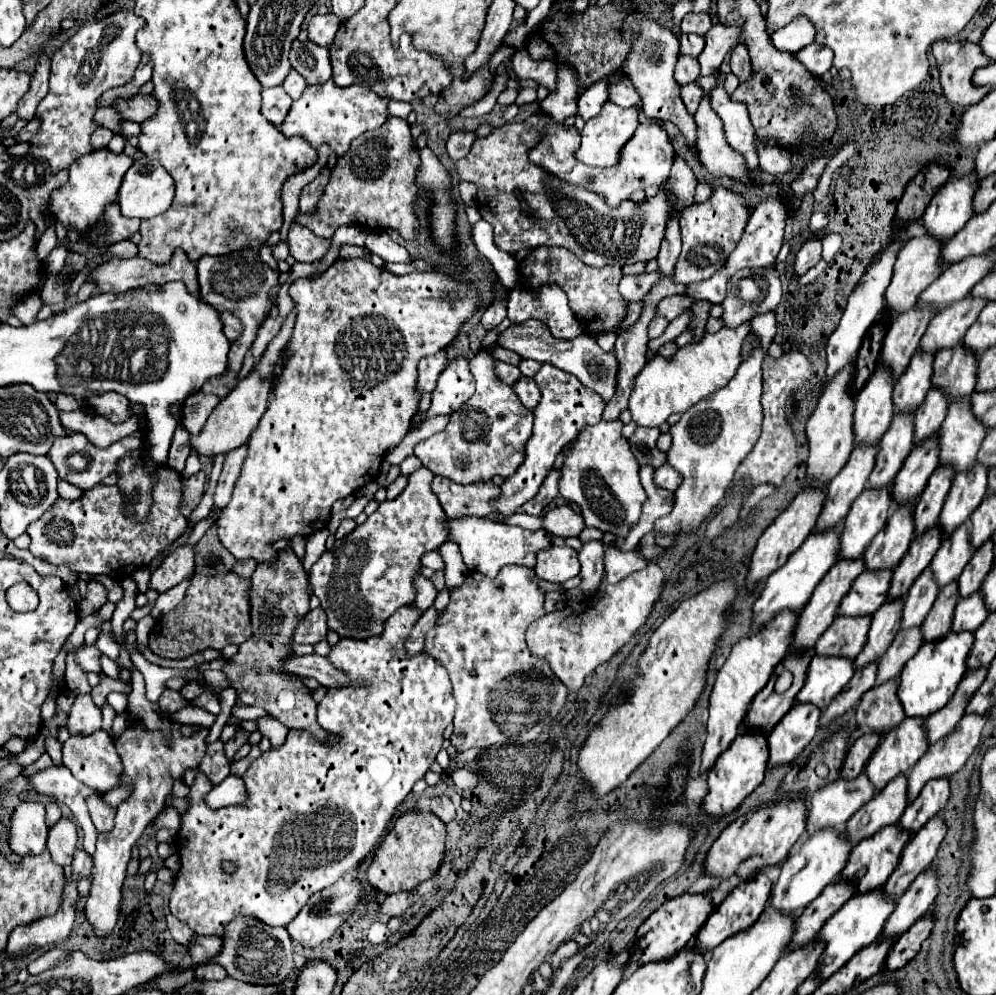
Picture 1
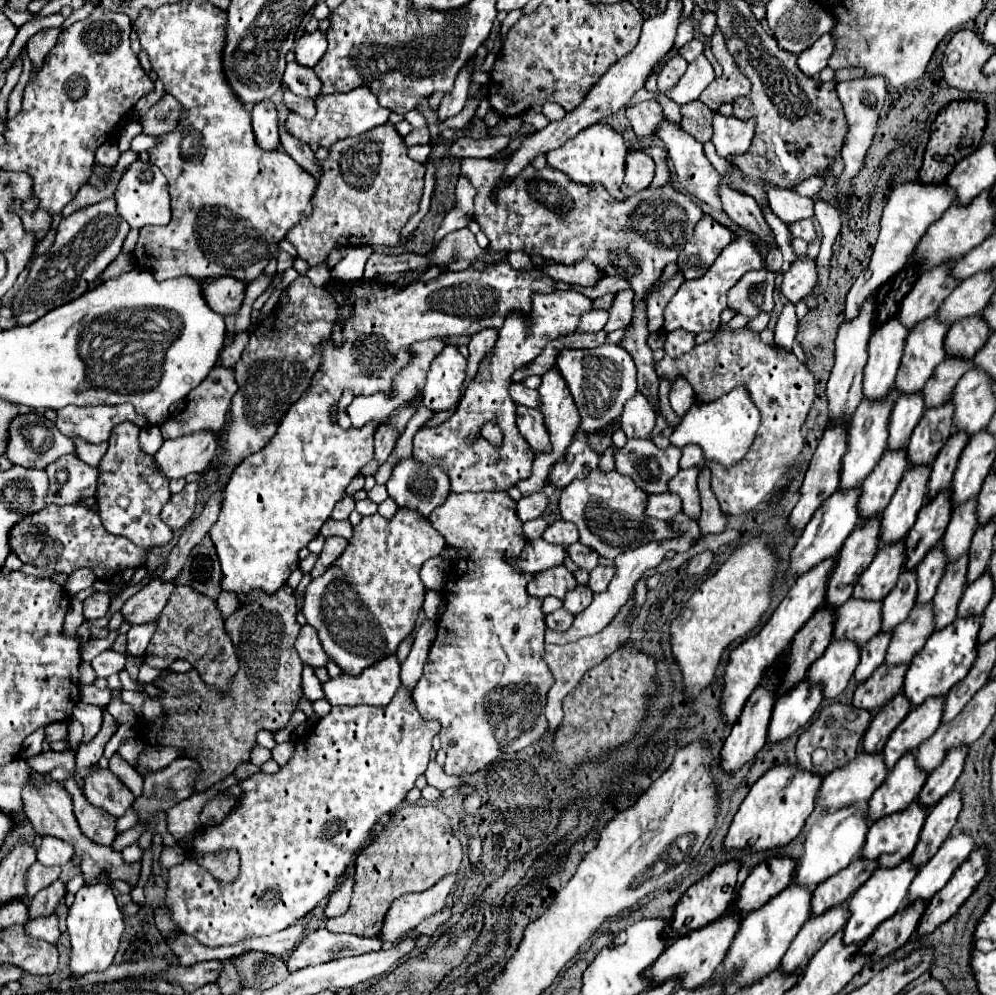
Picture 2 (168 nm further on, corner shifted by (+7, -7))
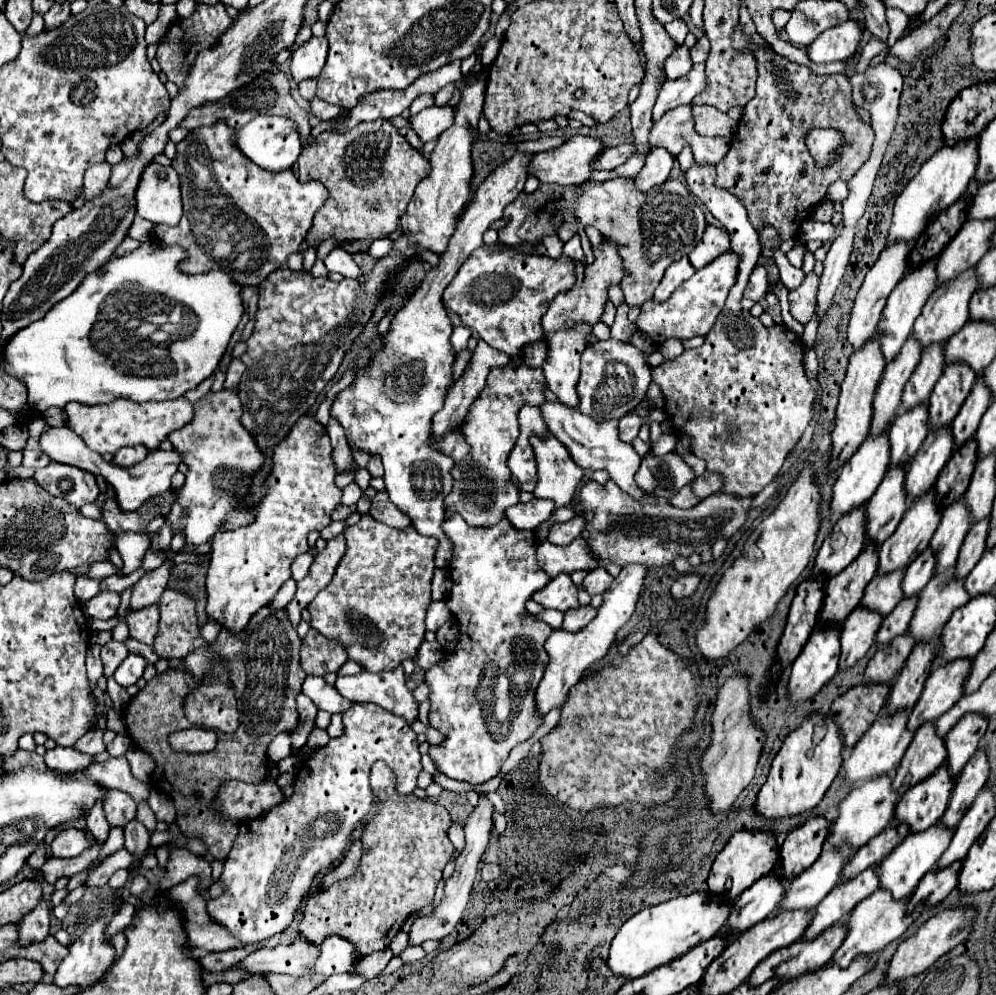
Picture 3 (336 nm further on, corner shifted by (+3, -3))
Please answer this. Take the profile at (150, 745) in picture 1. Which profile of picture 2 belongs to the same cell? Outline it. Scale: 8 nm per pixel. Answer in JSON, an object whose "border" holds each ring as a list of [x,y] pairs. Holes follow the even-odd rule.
{"border":[[[103,870],[103,876],[97,876],[95,884],[83,884],[83,888],[75,894],[75,902],[67,916],[67,932],[71,936],[71,972],[75,976],[105,970],[113,962],[123,934],[123,912],[115,902],[107,870]]]}

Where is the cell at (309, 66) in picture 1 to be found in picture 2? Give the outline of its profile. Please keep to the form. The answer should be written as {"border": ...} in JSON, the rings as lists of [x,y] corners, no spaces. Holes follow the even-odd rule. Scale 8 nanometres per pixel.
{"border":[[[287,62],[285,68],[285,76],[283,76],[283,84],[299,94],[299,96],[309,96],[309,98],[317,98],[321,94],[321,80],[317,78],[317,74],[313,72],[313,68],[301,66],[299,62]]]}

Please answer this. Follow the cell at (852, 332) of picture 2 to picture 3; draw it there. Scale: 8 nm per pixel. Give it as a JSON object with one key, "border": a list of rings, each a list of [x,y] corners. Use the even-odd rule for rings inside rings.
{"border":[[[893,242],[889,244],[881,254],[879,260],[873,264],[873,268],[867,272],[865,282],[855,298],[855,306],[851,312],[851,322],[849,322],[849,342],[853,344],[853,348],[861,348],[869,338],[875,336],[877,332],[877,324],[881,318],[881,312],[885,308],[887,296],[891,294],[891,290],[897,286],[897,282],[903,278],[905,274],[905,258],[909,258],[909,246],[911,242]]]}

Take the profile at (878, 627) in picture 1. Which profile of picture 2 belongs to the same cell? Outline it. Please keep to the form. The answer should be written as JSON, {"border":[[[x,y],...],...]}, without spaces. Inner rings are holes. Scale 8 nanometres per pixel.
{"border":[[[903,572],[899,576],[897,586],[891,594],[883,600],[881,608],[881,630],[879,632],[893,632],[897,624],[901,624],[915,606],[917,596],[917,580],[915,572]]]}

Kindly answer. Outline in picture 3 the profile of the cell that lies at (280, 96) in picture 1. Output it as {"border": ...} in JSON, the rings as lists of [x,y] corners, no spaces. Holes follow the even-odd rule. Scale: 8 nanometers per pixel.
{"border":[[[257,116],[245,126],[237,128],[233,134],[233,144],[257,166],[269,172],[281,172],[289,170],[295,166],[303,146],[301,146],[301,136],[297,132],[297,124],[291,118],[283,116]]]}

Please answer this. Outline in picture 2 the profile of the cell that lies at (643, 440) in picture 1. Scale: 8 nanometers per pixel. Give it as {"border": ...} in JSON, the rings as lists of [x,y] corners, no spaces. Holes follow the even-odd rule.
{"border":[[[629,440],[615,454],[615,470],[631,476],[633,482],[645,492],[665,492],[669,478],[673,478],[679,472],[679,458],[681,458],[681,450],[677,450],[675,446],[669,446],[667,450],[659,450],[651,440]]]}

